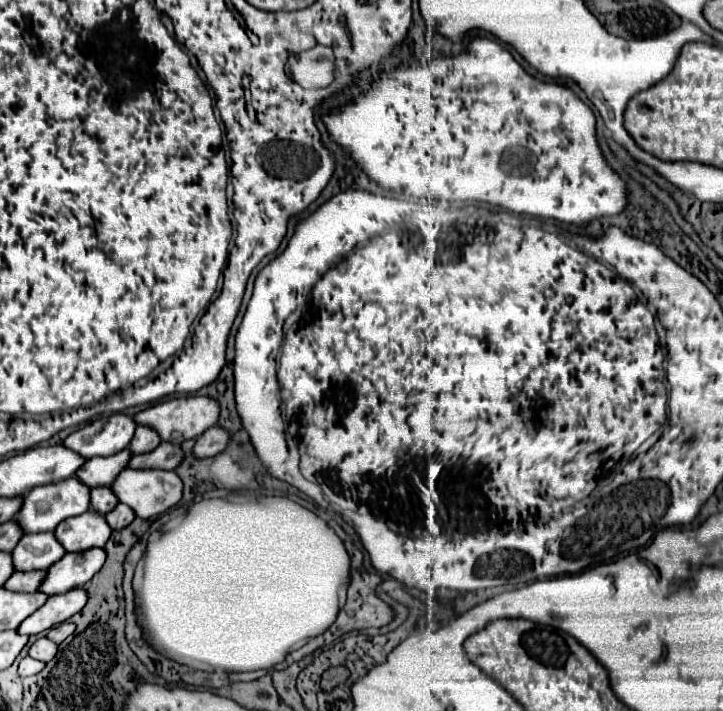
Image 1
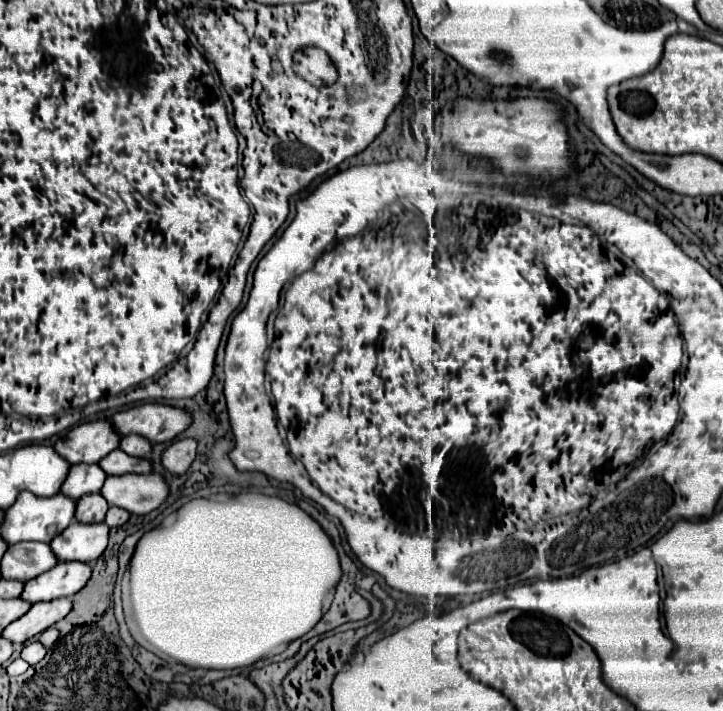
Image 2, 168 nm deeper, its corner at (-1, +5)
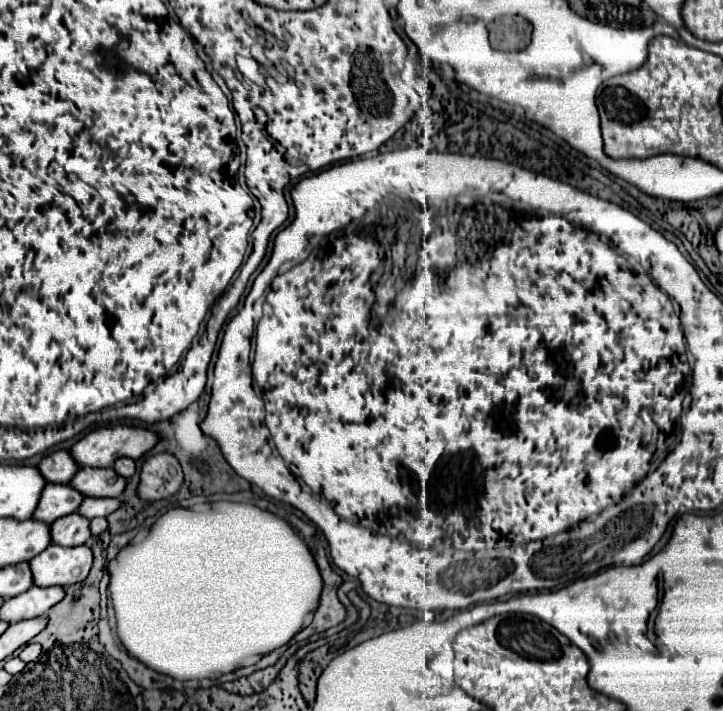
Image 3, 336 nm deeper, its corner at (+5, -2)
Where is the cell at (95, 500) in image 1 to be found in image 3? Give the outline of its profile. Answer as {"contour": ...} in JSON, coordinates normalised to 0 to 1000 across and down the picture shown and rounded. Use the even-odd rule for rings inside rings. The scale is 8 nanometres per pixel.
{"contour":[[[95,723],[71,737],[71,765],[112,768],[123,759],[123,731],[109,723]]]}

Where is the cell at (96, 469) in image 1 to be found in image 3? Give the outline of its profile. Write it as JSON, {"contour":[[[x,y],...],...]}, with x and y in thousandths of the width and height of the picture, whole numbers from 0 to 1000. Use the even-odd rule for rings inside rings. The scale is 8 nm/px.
{"contour":[[[65,681],[57,692],[57,703],[46,723],[46,731],[73,737],[79,729],[101,723],[112,703],[115,698],[95,681]]]}

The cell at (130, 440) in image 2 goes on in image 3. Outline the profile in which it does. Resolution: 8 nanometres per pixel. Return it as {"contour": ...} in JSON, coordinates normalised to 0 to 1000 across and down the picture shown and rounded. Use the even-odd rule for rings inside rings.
{"contour":[[[162,644],[156,661],[170,672],[181,672],[187,667],[187,650],[181,644]]]}

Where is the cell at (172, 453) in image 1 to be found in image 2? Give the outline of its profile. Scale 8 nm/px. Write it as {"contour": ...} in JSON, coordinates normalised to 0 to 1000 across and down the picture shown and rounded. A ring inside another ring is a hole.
{"contour":[[[159,632],[137,648],[148,668],[173,668],[173,665],[206,665],[212,660],[209,646],[181,646],[173,634]]]}

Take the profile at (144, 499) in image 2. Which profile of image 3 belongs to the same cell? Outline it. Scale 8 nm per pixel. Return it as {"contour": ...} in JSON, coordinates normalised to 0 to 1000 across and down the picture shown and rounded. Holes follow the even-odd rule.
{"contour":[[[115,700],[112,714],[107,714],[104,720],[118,726],[118,729],[131,729],[131,726],[145,726],[154,723],[156,717],[162,717],[167,709],[165,700]]]}

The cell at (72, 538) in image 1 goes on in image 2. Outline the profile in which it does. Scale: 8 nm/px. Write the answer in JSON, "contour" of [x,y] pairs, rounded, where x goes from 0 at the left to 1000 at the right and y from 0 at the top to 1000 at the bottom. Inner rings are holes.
{"contour":[[[98,736],[71,761],[71,772],[82,789],[129,792],[148,769],[148,736]]]}

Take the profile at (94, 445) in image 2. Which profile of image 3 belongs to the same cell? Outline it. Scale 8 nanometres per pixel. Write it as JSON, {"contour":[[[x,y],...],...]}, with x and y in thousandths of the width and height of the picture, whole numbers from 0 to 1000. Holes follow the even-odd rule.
{"contour":[[[79,633],[62,641],[51,655],[51,661],[68,681],[93,681],[107,664],[107,653],[101,650],[93,633]]]}

